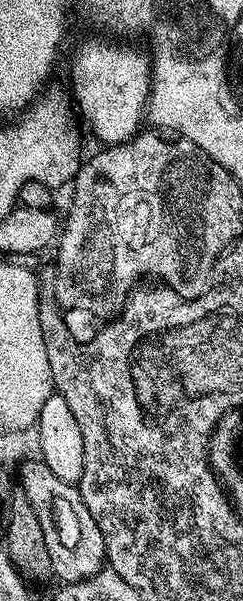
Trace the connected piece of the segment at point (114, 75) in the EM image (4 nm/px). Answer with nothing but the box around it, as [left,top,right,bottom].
[71,39,153,145]

